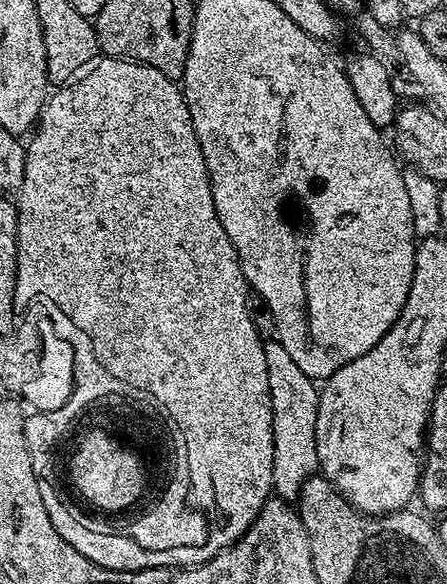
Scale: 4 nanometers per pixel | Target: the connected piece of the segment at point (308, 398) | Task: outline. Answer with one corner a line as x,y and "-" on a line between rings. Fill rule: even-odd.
268,339
264,345
265,366
269,373
270,401
273,409
273,482
278,499
293,502
301,486
318,471
316,452
316,420
319,405
318,385
302,373
297,362
286,353
278,339

